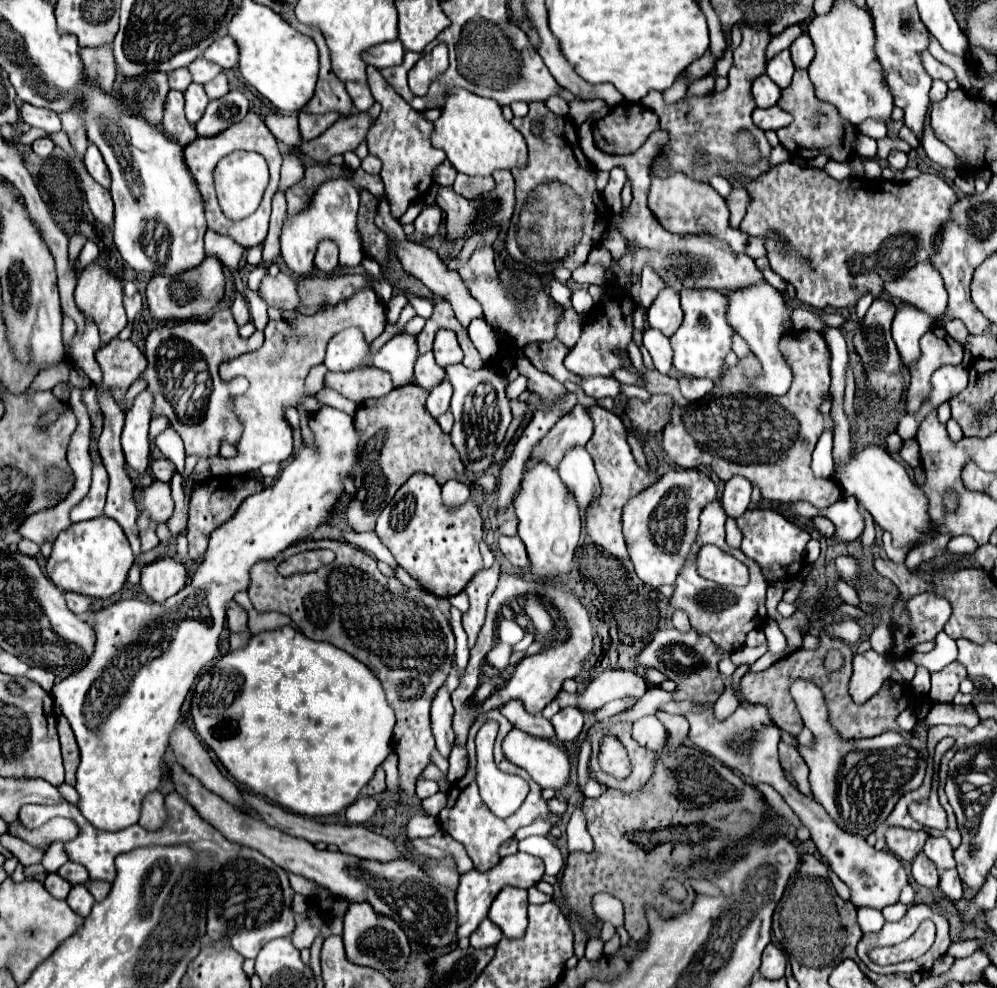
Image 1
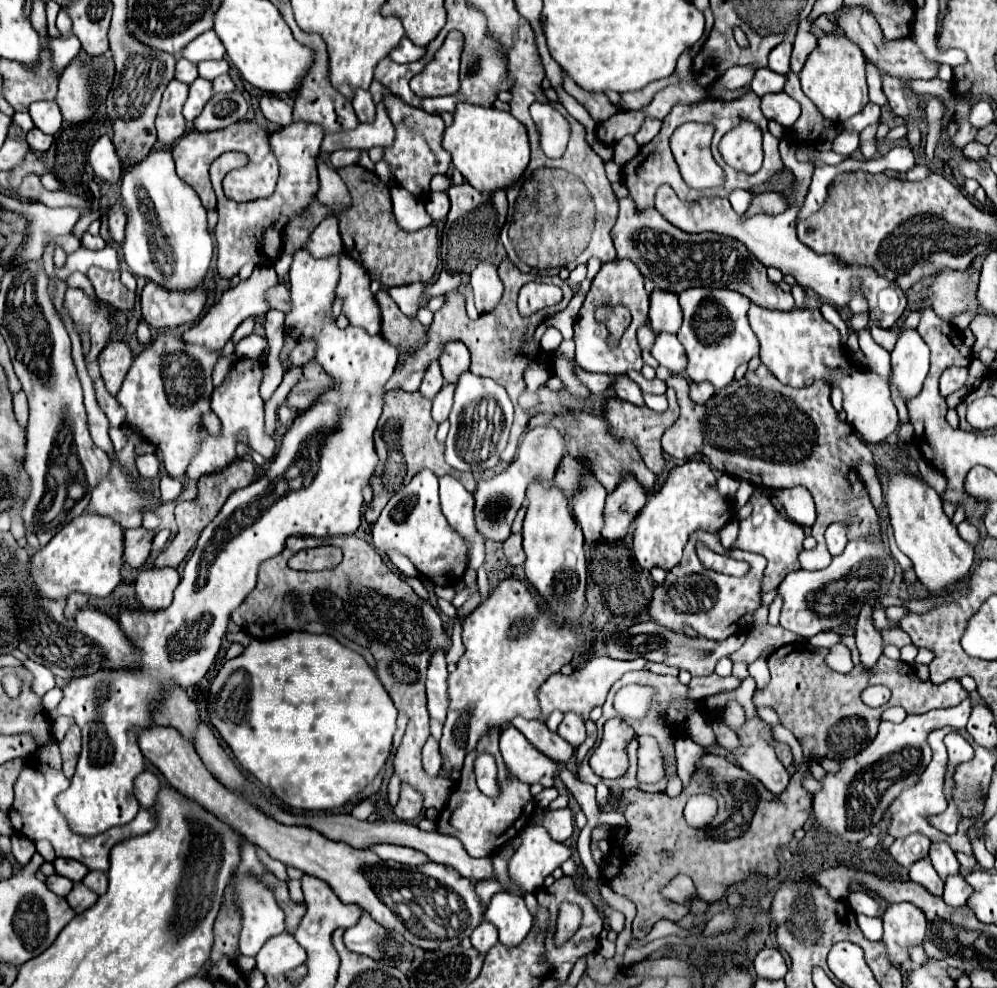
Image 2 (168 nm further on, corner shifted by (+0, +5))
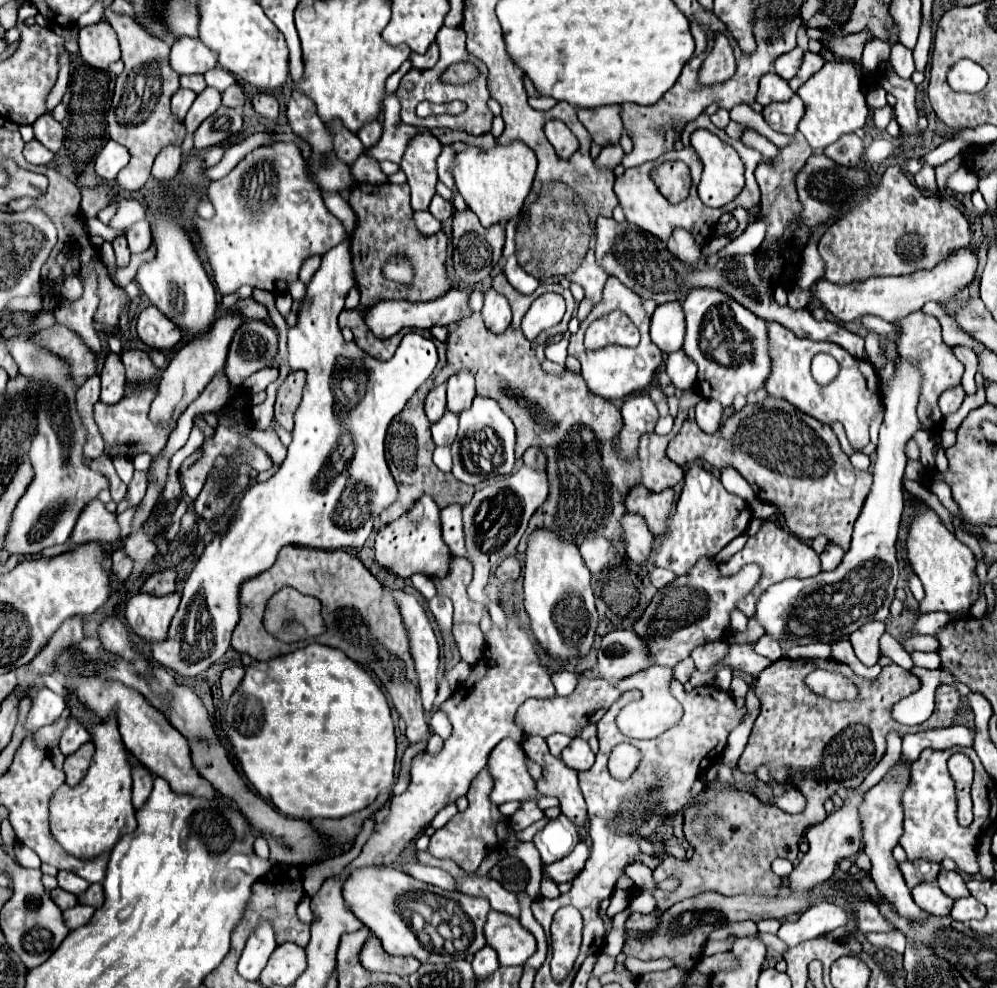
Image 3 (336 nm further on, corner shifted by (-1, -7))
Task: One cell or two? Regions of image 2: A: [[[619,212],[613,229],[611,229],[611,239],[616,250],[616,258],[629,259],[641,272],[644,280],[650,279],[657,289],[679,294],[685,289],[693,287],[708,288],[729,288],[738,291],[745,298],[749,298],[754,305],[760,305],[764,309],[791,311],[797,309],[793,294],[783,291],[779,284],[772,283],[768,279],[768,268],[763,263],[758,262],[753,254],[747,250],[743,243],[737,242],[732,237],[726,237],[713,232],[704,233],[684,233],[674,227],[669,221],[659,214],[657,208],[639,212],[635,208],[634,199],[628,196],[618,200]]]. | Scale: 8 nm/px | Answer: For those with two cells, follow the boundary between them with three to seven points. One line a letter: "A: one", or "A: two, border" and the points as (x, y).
A: one

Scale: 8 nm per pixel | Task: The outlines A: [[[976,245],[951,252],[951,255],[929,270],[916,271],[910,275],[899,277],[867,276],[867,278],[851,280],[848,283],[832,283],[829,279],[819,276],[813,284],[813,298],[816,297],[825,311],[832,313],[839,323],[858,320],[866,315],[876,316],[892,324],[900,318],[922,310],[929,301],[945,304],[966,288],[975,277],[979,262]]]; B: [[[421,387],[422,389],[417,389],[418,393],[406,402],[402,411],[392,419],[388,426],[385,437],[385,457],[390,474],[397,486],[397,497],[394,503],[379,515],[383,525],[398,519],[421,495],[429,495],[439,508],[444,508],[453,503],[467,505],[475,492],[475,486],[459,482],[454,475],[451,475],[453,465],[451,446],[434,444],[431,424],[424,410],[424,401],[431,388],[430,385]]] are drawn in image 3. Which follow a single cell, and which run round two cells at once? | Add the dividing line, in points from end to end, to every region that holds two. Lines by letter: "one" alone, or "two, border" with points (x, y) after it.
A: one
B: two, border (436, 445), (432, 451), (433, 462), (443, 471), (450, 472)

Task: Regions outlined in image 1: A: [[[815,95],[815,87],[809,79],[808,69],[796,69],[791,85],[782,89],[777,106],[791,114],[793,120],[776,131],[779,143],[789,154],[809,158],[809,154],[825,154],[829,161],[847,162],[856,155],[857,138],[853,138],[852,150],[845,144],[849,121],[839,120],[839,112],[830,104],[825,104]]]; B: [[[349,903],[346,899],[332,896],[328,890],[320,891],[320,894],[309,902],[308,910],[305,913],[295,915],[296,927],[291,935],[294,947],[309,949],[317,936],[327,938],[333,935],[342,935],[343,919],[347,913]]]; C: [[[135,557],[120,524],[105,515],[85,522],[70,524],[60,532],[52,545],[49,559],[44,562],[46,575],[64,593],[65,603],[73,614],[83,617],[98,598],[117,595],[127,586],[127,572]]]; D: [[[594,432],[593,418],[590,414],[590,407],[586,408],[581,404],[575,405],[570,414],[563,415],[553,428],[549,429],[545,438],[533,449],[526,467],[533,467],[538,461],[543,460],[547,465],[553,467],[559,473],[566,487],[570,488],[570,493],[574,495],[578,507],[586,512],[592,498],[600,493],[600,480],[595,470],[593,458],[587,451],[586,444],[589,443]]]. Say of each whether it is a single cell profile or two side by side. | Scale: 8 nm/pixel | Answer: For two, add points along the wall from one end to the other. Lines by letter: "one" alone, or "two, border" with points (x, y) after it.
A: one
B: one
C: two, border (63, 592), (69, 590), (76, 591), (96, 600)
D: two, border (583, 447), (581, 445), (570, 447), (562, 455), (556, 469)

